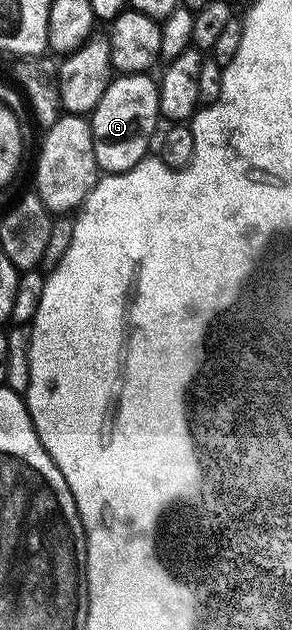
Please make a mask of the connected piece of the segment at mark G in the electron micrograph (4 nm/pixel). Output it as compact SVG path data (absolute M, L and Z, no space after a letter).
M149 72L122 74L114 77L107 92L103 92L103 100L99 100L89 118L98 171L105 174L125 174L150 153L149 141L154 141L158 133L157 122L161 118L157 83L158 79Z

